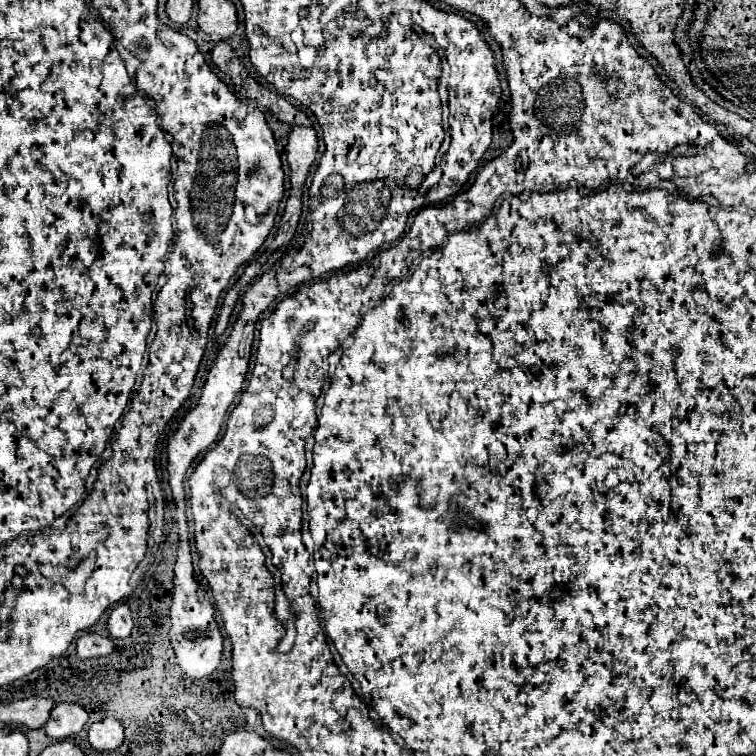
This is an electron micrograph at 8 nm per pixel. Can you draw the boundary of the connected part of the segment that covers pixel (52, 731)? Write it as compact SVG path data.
M58 703L52 709L52 717L44 725L44 731L52 739L76 735L88 721L88 713L78 703Z

